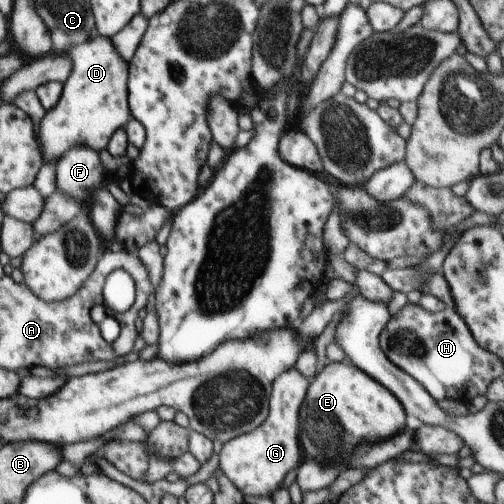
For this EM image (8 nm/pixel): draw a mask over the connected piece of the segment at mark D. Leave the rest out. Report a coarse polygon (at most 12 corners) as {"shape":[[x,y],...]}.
{"shape":[[96,35],[40,121],[44,162],[106,150],[131,120],[130,64]]}

